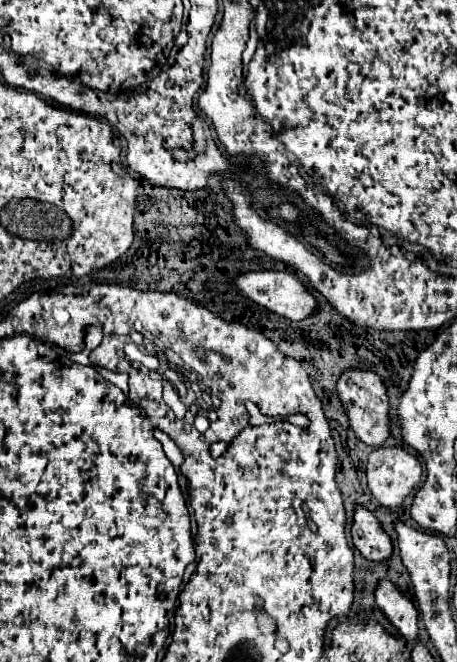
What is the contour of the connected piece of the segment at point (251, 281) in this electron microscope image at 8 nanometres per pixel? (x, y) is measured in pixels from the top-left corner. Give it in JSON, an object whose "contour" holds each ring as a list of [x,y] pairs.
{"contour":[[[251,271],[251,273],[239,275],[235,285],[245,297],[255,301],[257,305],[261,305],[277,315],[283,315],[291,321],[303,321],[317,311],[315,297],[305,289],[305,285],[295,275],[285,273],[285,271]]]}

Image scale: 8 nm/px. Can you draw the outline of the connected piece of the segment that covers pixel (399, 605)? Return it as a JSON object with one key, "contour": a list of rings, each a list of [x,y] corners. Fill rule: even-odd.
{"contour":[[[381,581],[375,591],[377,607],[385,613],[385,617],[391,621],[391,625],[397,627],[397,631],[407,639],[417,639],[417,609],[413,607],[411,599],[405,597],[391,581]]]}

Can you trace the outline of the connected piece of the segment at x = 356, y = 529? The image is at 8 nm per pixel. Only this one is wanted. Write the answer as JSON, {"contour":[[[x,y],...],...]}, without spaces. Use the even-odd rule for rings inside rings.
{"contour":[[[363,507],[355,509],[355,523],[351,527],[353,545],[369,561],[389,561],[393,555],[393,543],[389,535],[381,529],[375,515]]]}

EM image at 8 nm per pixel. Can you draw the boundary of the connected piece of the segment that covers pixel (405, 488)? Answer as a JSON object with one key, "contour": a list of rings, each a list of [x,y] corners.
{"contour":[[[377,447],[369,455],[369,489],[373,497],[386,508],[398,509],[419,479],[421,463],[403,447]]]}

